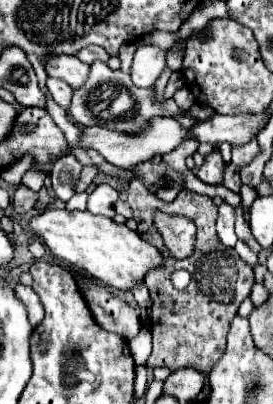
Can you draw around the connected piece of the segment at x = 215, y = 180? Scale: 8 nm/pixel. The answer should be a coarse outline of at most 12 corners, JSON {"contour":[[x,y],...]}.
{"contour":[[220,152],[206,156],[196,172],[204,184],[222,184],[224,160]]}

